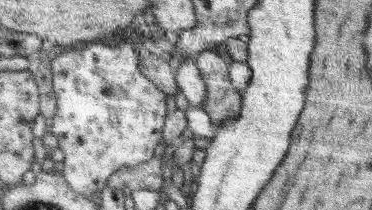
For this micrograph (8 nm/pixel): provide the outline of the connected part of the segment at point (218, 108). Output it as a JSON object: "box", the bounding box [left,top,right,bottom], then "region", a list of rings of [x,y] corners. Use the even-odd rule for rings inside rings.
{"box":[194,49,242,125],"region":[[[208,49],[194,57],[206,84],[207,96],[202,102],[202,109],[211,117],[214,125],[222,124],[230,118],[237,118],[242,109],[242,95],[231,84],[228,64]]]}

